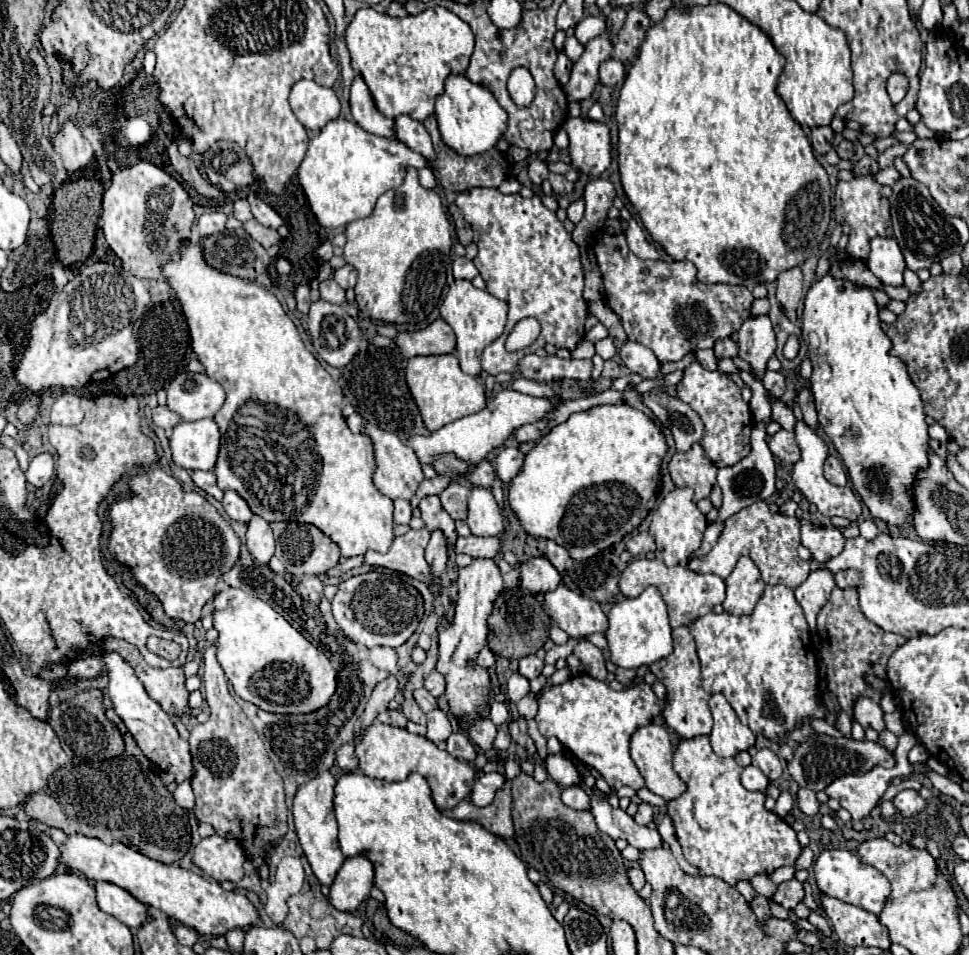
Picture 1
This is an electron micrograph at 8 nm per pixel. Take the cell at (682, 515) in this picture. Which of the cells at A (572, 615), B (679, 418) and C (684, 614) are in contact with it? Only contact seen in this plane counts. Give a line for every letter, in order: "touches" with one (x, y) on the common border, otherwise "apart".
A: apart
B: apart
C: touches (668, 565)

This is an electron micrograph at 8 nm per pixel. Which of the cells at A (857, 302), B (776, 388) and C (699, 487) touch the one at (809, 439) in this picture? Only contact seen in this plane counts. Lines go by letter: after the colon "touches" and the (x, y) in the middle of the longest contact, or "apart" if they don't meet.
A: touches (857, 495)
B: apart
C: apart

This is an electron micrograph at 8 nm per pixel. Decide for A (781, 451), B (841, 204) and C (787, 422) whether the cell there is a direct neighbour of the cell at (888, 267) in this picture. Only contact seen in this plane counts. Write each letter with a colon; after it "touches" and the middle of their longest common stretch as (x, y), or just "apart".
A: apart
B: touches (872, 240)
C: apart

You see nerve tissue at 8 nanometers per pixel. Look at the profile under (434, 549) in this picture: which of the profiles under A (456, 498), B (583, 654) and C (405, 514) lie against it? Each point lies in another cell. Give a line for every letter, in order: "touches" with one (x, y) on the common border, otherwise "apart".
A: apart
B: apart
C: apart

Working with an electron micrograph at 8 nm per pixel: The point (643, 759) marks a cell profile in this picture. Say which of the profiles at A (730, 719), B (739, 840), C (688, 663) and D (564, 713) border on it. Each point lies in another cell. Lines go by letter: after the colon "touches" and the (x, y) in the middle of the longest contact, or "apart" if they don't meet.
A: apart
B: touches (677, 775)
C: touches (667, 727)
D: touches (631, 754)

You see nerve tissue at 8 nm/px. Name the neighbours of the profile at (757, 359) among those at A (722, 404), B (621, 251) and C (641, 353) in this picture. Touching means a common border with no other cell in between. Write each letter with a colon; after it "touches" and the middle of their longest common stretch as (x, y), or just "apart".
A: apart
B: touches (741, 325)
C: apart

